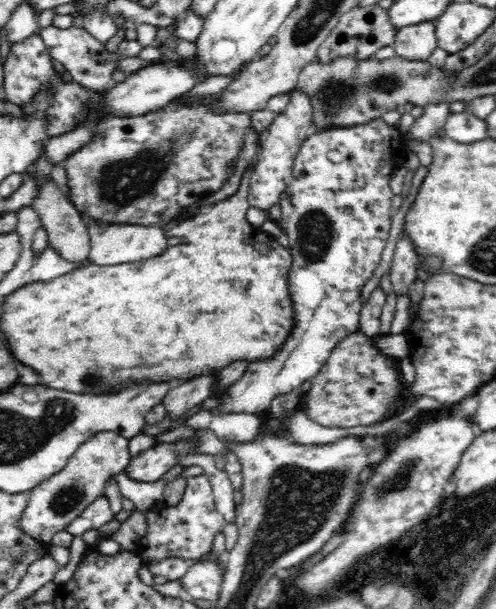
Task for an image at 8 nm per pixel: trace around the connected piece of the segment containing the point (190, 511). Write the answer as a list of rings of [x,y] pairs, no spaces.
[[[204,474],[191,476],[187,480],[181,500],[163,510],[146,512],[148,528],[146,534],[138,541],[136,554],[144,564],[156,563],[170,558],[198,561],[211,550],[214,536],[226,525],[226,519],[218,512],[212,487]]]

